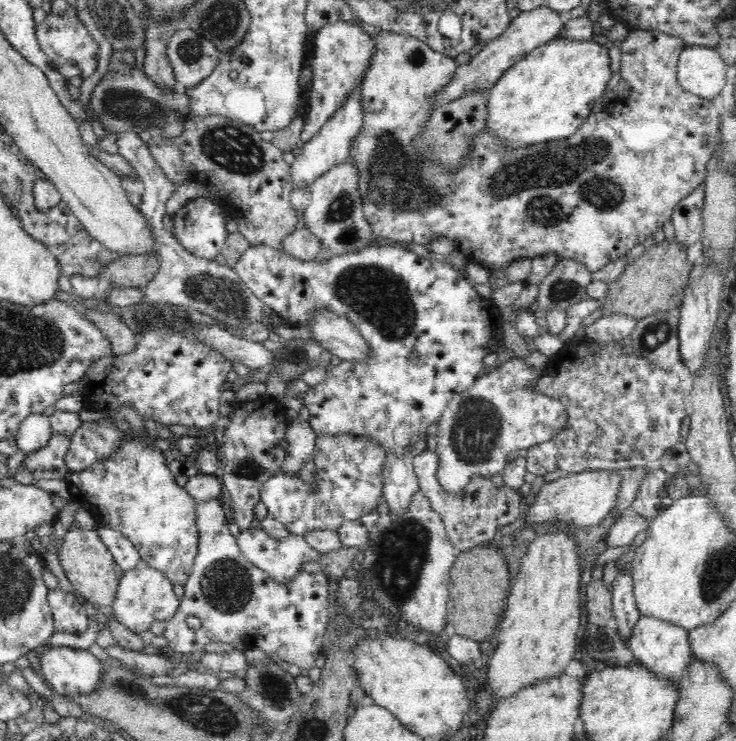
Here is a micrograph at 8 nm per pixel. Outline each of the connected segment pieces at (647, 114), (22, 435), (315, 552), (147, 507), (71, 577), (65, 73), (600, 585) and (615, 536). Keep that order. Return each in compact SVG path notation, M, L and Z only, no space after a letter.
M633 29L622 40L619 47L620 54L620 77L630 84L629 96L620 99L618 106L624 104L622 110L602 110L586 118L584 124L568 138L551 141L537 142L523 147L512 147L506 139L493 130L484 127L471 138L471 149L460 166L450 169L450 166L437 159L429 158L428 152L419 151L416 146L418 138L426 134L430 117L437 110L438 94L442 94L454 78L458 62L452 57L444 56L434 52L427 44L420 42L417 38L407 37L392 32L385 33L377 30L374 33L377 38L377 53L374 54L372 66L364 78L361 93L359 94L360 105L362 105L362 124L359 131L352 138L349 150L349 163L357 170L357 189L363 200L363 213L374 233L380 238L388 238L397 244L410 242L410 244L426 244L432 242L434 236L445 236L455 243L456 254L462 259L472 260L480 263L488 272L488 284L494 290L510 286L512 280L508 278L508 268L518 258L534 259L537 256L554 252L560 258L572 258L583 261L590 271L598 270L609 262L626 255L636 244L642 243L651 237L654 232L662 230L663 224L670 220L673 208L683 198L690 196L696 186L702 185L706 175L706 164L711 158L712 139L715 132L719 130L720 116L712 105L712 99L702 98L695 94L686 92L677 81L677 62L679 54L686 47L685 38L682 35L673 35L656 29Z
M44 413L32 414L21 422L14 439L26 457L48 445L53 434L50 424L49 416Z
M251 526L246 532L241 532L238 535L237 543L244 557L281 583L290 582L294 576L303 572L304 564L318 562L322 556L318 549L306 541L304 535L290 533L285 538L276 540L276 538L266 534L264 527L253 528Z
M132 440L128 442L114 457L106 460L106 462L98 462L88 468L82 469L81 471L70 473L67 478L67 490L68 494L72 496L78 503L82 504L83 507L94 516L97 520L102 522L103 526L111 528L112 530L118 530L120 534L123 534L132 544L138 549L141 556L141 564L161 570L163 573L168 575L172 584L185 584L187 578L193 569L195 556L198 552L199 543L199 532L196 522L196 506L195 500L184 490L184 487L179 486L174 480L174 475L169 469L162 452L152 444L145 444L144 442L138 442Z
M74 524L72 530L64 536L58 558L73 589L78 591L82 598L94 604L97 609L100 606L110 608L116 602L119 578L112 565L115 560L98 530L81 529Z
M68 5L63 13L51 11L48 16L45 16L42 24L37 27L36 36L42 50L48 54L50 61L60 69L60 73L65 79L76 78L76 76L79 76L80 79L90 78L96 72L100 46L88 32L86 24L78 18L74 6Z
M602 579L591 580L588 584L585 604L588 622L602 627L606 626L610 619L614 619L612 598L610 585L606 585Z
M628 510L611 525L607 533L606 544L610 547L632 545L634 538L642 532L647 532L650 526L650 518Z

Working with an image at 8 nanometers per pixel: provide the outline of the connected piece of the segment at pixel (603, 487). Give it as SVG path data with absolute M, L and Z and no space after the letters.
M588 469L579 473L569 473L550 484L544 484L538 494L530 500L531 503L524 505L524 515L528 517L528 523L548 521L557 524L558 521L562 521L562 524L575 528L600 524L613 512L622 482L624 475L614 469Z

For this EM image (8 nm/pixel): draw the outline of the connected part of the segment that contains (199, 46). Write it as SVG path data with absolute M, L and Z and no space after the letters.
M187 26L178 28L171 36L167 53L182 89L208 78L221 55L214 41Z

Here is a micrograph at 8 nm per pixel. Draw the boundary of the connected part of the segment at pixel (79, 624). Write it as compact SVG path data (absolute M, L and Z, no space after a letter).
M59 586L49 593L49 605L52 609L53 623L57 632L82 634L89 625L84 607L70 593Z

